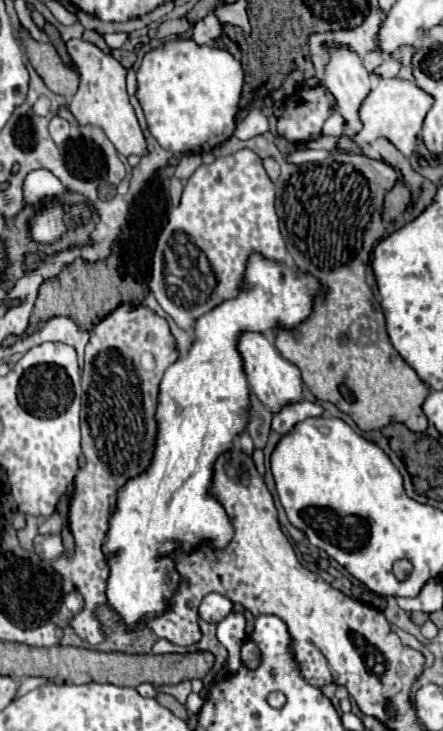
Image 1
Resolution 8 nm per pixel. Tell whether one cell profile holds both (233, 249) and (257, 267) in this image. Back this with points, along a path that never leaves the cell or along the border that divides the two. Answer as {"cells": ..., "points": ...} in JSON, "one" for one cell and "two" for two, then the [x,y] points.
{"cells":"two","points":[[218,306],[226,302],[226,300],[236,299],[240,295],[244,285],[246,268],[252,254],[260,254],[266,260],[288,264]]}

